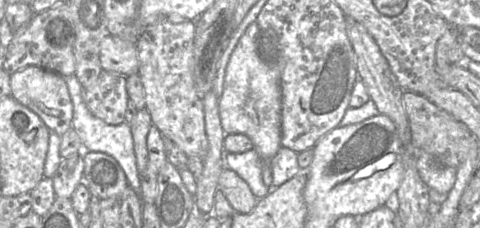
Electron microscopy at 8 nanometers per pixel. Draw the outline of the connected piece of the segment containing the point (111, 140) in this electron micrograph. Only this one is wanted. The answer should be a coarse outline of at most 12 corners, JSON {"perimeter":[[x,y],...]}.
{"perimeter":[[73,74],[64,77],[73,105],[71,127],[83,150],[103,152],[121,166],[140,195],[130,125],[95,117]]}

